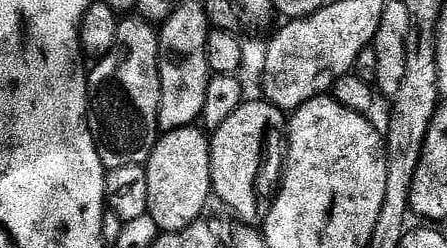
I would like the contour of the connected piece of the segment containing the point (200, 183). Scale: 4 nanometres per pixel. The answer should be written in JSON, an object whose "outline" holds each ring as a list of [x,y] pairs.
{"outline":[[[187,124],[163,133],[145,163],[150,205],[158,206],[182,226],[193,225],[208,204],[212,191],[211,137],[203,127]]]}

